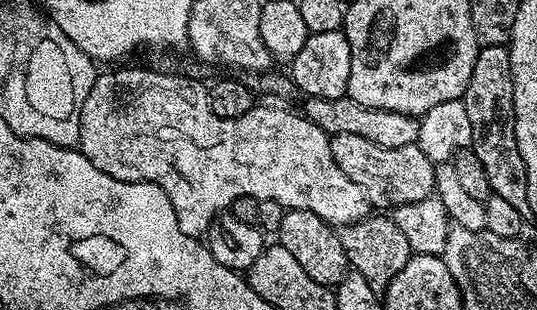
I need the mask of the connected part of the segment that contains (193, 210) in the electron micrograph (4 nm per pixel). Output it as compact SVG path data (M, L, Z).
M116 69L113 73L101 72L97 76L94 87L90 87L90 95L86 95L86 103L82 103L78 148L86 155L86 159L90 159L90 163L94 163L94 167L98 167L98 171L106 171L106 175L110 175L114 179L149 181L162 187L162 191L166 191L166 195L174 207L178 227L182 227L182 231L186 231L186 235L197 239L203 238L207 234L210 223L215 219L217 213L227 210L235 197L253 197L255 201L276 201L285 211L309 209L314 211L314 215L318 215L333 227L343 227L352 225L356 221L365 220L369 216L370 206L364 189L358 187L358 183L354 183L354 179L350 179L350 175L346 175L342 171L342 167L338 167L338 163L334 163L334 159L330 155L329 134L323 133L318 126L310 123L307 117L299 112L296 113L291 113L288 109L271 109L270 106L260 103L250 111L246 111L246 115L242 115L238 119L218 119L218 115L214 115L214 111L210 111L208 91L203 84L200 86L198 82L191 81L188 77L179 77L176 73L159 73L156 69Z

